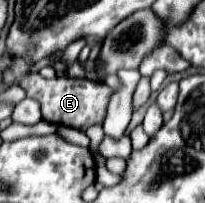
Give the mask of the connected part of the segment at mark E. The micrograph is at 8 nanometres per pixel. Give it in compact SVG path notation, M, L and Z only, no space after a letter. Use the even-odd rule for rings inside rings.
M30 74L20 82L20 86L26 90L26 94L40 102L42 106L42 118L46 122L54 122L58 126L68 126L76 130L86 130L92 124L100 124L106 116L106 106L110 100L112 90L104 82L94 82L88 78L52 78L44 80L40 74Z

